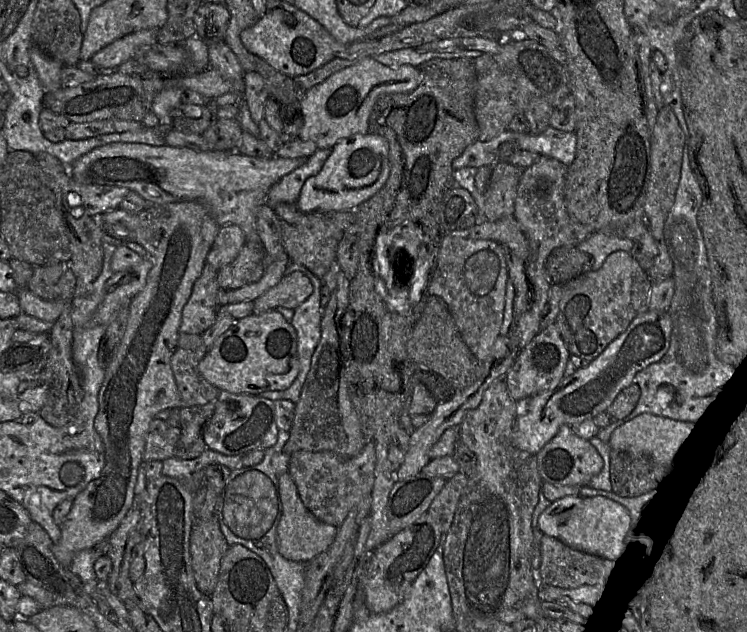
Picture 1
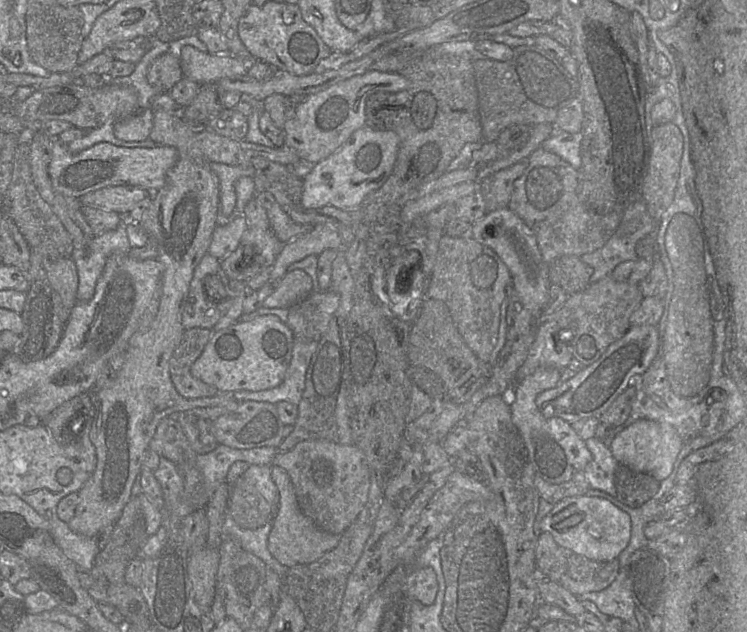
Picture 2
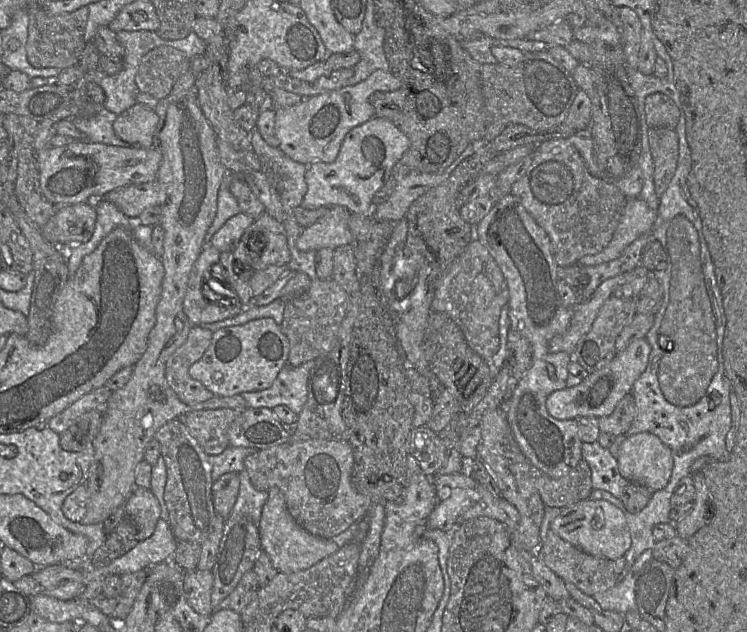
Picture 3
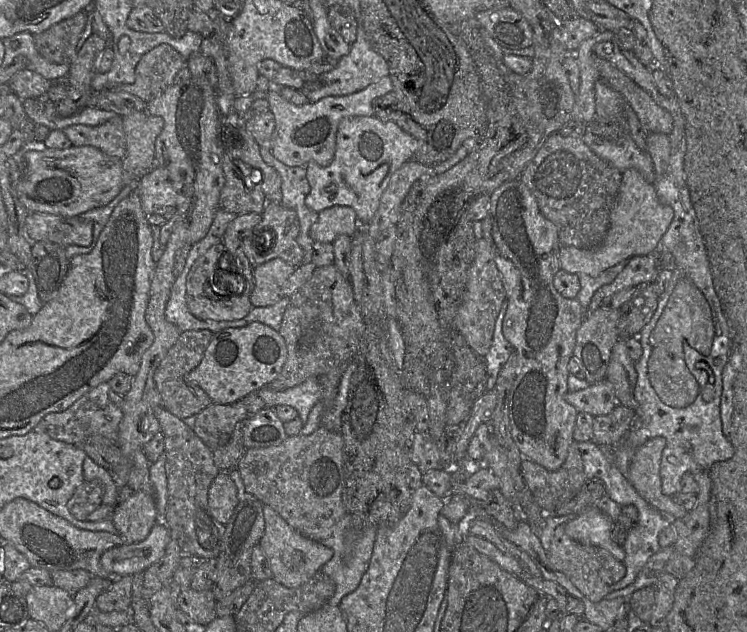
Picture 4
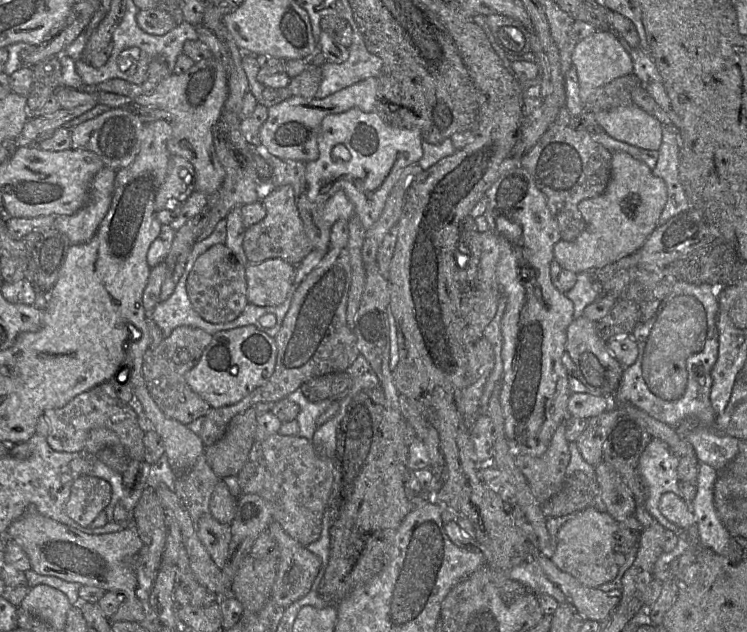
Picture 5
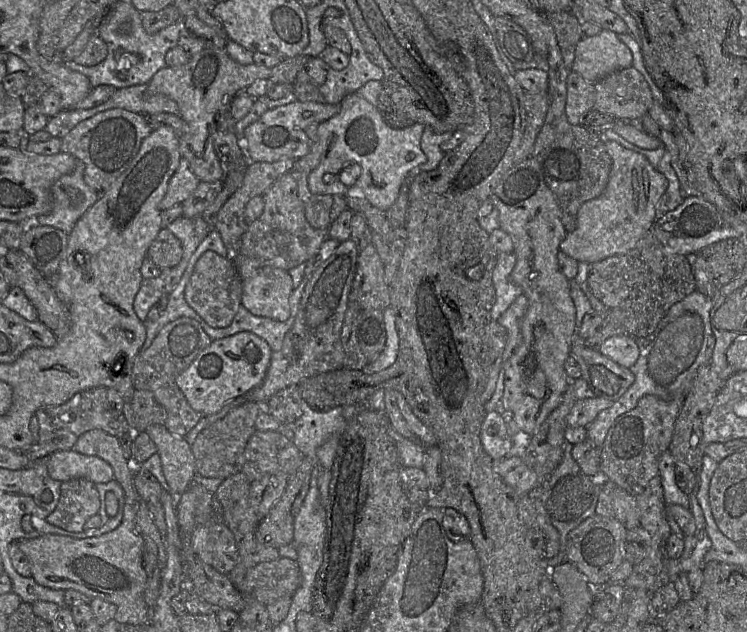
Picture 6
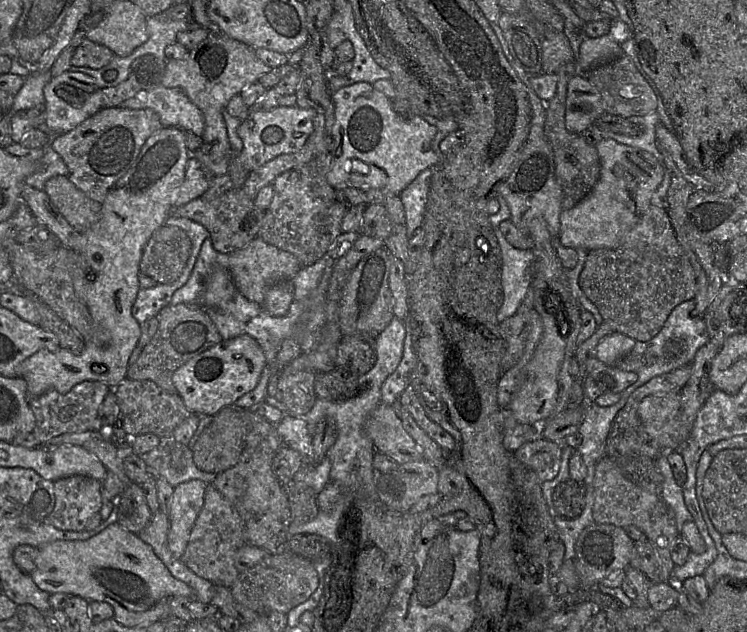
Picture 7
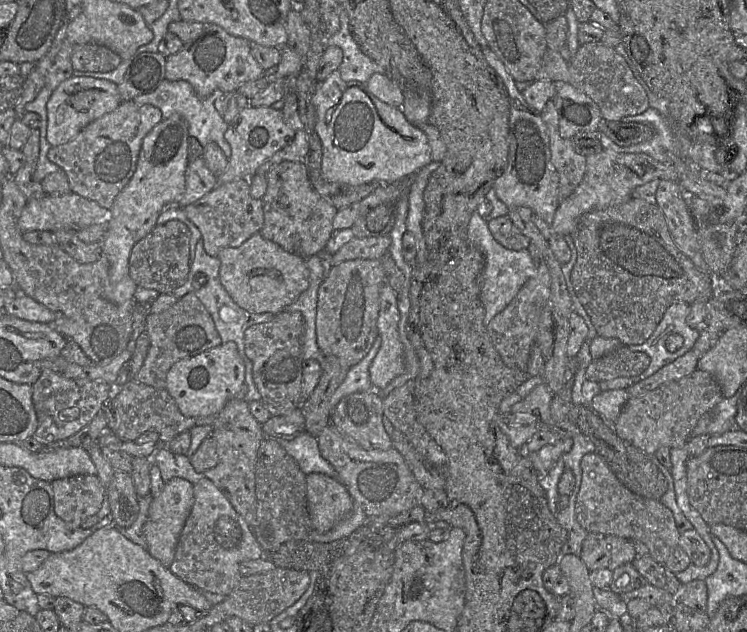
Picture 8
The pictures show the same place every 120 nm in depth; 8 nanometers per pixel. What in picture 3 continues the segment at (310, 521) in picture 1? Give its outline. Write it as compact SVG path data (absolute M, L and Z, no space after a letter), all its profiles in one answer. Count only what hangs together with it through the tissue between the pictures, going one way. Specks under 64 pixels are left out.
M275 487L268 490L258 527L261 550L268 555L278 572L292 573L307 569L339 549L331 539L314 536L302 528L289 513L284 495Z

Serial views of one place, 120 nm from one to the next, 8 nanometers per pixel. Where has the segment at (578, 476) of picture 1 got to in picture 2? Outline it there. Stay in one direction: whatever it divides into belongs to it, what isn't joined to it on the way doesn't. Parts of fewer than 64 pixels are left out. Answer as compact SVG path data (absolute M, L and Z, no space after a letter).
M543 368L517 381L514 391L509 393L512 421L527 448L535 475L552 484L570 481L575 474L584 471L592 459L586 442L575 432L572 424L558 417L546 418L538 409L536 399L542 392L561 383L562 371Z

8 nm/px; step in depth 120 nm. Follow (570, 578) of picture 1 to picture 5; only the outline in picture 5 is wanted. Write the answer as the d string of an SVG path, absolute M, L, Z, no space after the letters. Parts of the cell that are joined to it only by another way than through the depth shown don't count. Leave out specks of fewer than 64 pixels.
M588 507L559 529L556 550L550 559L560 570L570 574L583 585L598 588L614 580L619 572L614 550L617 526L618 522L607 512Z

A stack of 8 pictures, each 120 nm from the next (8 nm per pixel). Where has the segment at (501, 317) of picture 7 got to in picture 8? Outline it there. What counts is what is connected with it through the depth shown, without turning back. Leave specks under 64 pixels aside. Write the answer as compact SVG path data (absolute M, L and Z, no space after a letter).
M475 210L468 225L468 239L478 247L485 257L485 266L481 274L480 298L485 309L484 326L502 311L517 295L523 284L536 273L533 259L528 249L511 250L499 244L488 228L488 221Z

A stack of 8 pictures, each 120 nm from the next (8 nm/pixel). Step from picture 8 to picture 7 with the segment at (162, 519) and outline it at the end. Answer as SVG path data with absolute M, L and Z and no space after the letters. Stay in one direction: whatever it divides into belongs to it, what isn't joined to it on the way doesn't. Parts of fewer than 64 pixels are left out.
M190 480L174 488L168 511L168 548L176 559L181 558L195 521L203 507L207 484Z

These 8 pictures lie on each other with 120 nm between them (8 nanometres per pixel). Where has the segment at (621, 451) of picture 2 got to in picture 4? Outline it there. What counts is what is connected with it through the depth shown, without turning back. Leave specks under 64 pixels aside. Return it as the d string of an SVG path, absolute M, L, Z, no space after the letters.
M654 437L638 447L627 479L651 506L671 519L677 519L685 516L688 511L677 504L673 497L662 493L660 463L665 445L665 438Z

